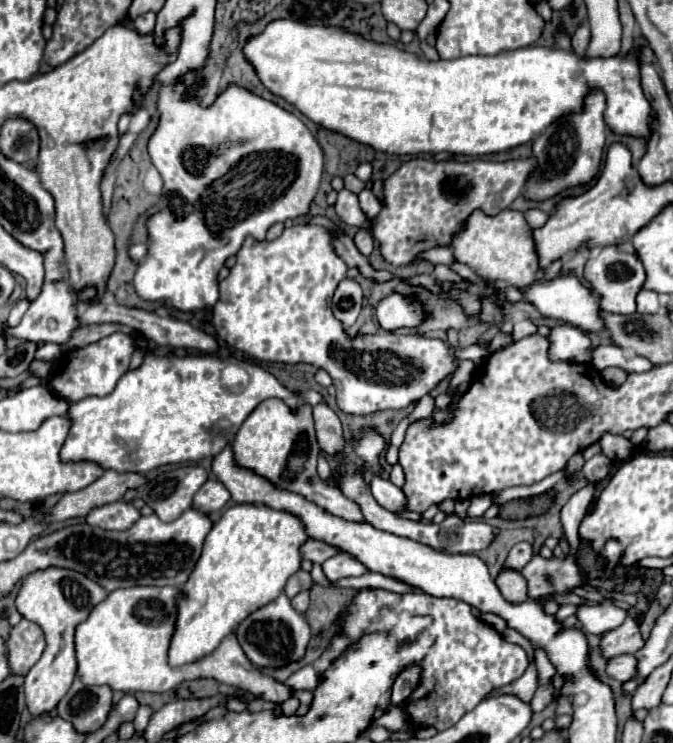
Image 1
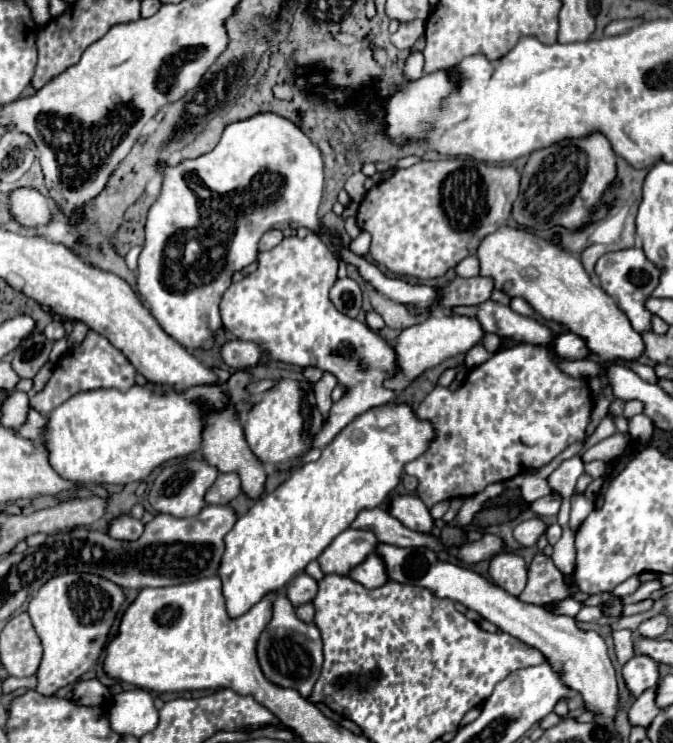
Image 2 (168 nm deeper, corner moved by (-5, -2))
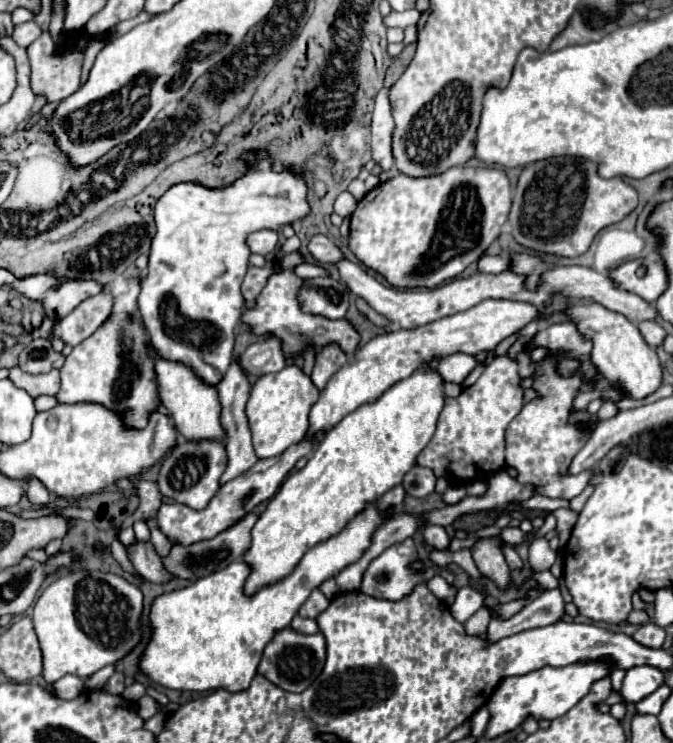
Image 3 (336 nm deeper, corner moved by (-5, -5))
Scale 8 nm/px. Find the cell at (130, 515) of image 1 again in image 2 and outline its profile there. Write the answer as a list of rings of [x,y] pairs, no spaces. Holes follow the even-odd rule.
[[[120,514],[112,518],[108,524],[108,534],[118,540],[136,540],[140,538],[142,530],[144,530],[144,522],[130,514]]]

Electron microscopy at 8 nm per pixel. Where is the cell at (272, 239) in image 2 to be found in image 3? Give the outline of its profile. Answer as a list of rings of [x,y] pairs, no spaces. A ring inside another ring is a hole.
[[[270,229],[254,231],[254,233],[250,233],[250,237],[246,237],[246,245],[250,247],[252,253],[272,255],[278,245],[278,235],[276,235],[276,231],[270,231]]]

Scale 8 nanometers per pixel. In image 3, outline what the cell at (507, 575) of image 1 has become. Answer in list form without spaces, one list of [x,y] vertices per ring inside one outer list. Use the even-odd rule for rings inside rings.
[[[490,537],[490,539],[478,539],[472,547],[472,557],[480,573],[498,587],[506,587],[510,581],[510,569],[504,561],[502,553],[502,539],[500,537]]]

